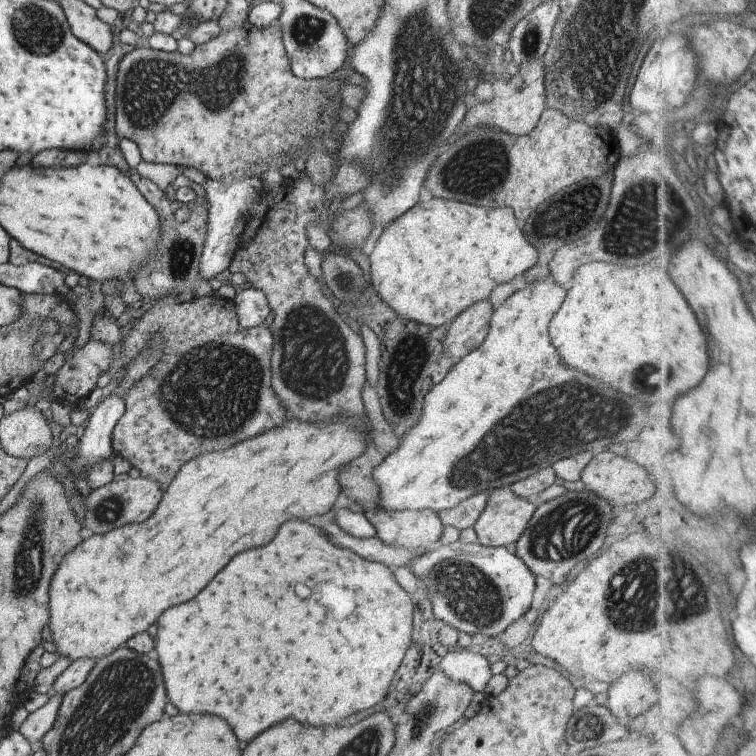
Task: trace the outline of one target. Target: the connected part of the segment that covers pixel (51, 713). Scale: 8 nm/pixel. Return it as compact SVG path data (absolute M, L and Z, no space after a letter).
M62 694L49 696L47 702L40 708L27 714L25 720L19 724L18 731L27 742L36 750L39 747L41 737L51 728L55 717L59 714Z

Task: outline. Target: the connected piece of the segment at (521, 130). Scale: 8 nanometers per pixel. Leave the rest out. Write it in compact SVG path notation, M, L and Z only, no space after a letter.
M541 60L527 61L518 66L517 72L521 76L521 88L508 97L493 97L487 106L475 106L466 109L463 122L458 124L459 134L469 132L473 126L495 126L505 134L520 137L529 134L537 124L540 114L546 108L544 89L544 68Z

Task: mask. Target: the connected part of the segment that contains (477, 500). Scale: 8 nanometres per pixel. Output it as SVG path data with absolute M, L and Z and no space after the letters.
M481 491L462 500L457 506L450 509L443 509L437 513L440 523L445 526L453 526L457 530L463 530L473 526L479 518L481 511L485 508L490 492Z

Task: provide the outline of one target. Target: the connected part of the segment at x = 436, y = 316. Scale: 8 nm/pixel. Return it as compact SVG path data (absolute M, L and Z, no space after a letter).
M424 194L409 210L406 210L399 218L396 218L392 223L389 223L380 232L378 239L376 240L373 251L368 256L369 259L369 280L373 294L377 294L378 301L383 302L391 312L395 315L401 316L405 320L413 322L419 322L419 324L427 324L427 326L441 326L449 320L453 320L460 312L463 312L468 306L478 303L483 299L487 299L491 290L497 286L509 283L512 278L515 278L517 274L524 273L528 268L531 268L535 262L537 262L537 250L531 243L525 238L522 231L522 226L517 224L514 212L509 207L478 207L467 206L467 204L461 204L461 202L447 202L447 200L433 197L428 194Z

